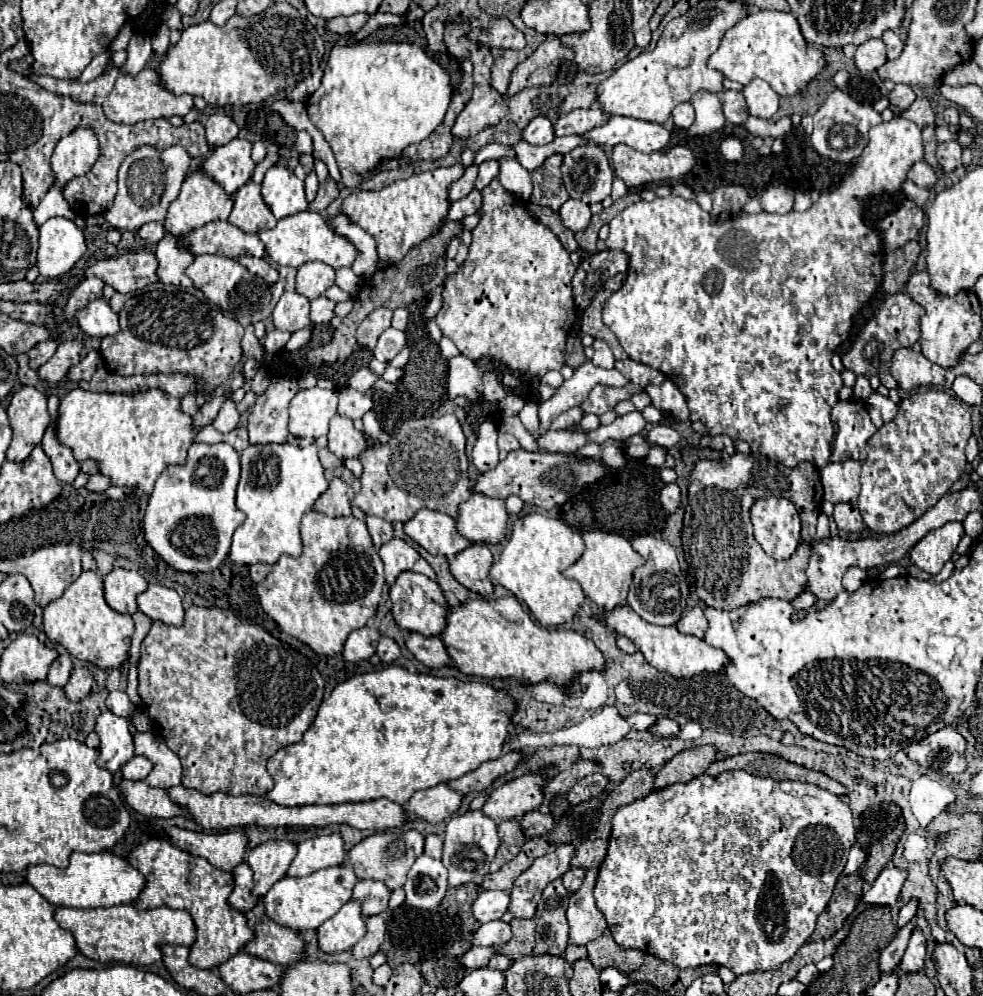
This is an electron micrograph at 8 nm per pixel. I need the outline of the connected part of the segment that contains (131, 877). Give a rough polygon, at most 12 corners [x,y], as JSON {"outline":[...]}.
{"outline":[[72,853],[24,879],[56,907],[132,903],[144,875],[124,857]]}

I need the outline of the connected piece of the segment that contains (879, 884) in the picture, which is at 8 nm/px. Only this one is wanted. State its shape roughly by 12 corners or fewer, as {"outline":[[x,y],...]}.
{"outline":[[884,867],[862,903],[894,907],[906,871]]}

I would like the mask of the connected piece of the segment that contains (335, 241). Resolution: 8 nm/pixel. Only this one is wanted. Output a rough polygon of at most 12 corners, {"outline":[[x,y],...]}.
{"outline":[[302,211],[260,231],[278,265],[352,267],[358,249]]}

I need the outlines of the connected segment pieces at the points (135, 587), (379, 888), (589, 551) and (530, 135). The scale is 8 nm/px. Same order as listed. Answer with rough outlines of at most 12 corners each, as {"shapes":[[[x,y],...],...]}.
{"shapes":[[[114,569],[104,577],[106,603],[134,615],[148,589],[138,571]],[[356,883],[352,899],[362,917],[388,911],[390,891],[384,883]],[[588,531],[564,571],[600,609],[626,605],[644,563],[616,533]],[[536,117],[522,131],[532,145],[554,141],[554,125],[548,117]]]}

